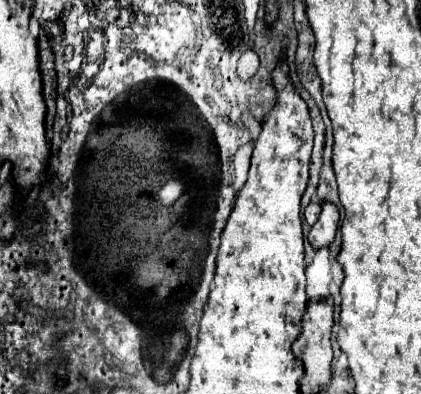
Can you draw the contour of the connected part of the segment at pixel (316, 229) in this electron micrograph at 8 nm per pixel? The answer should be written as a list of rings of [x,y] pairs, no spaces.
[[[324,202],[320,218],[316,220],[316,224],[308,232],[308,242],[312,244],[312,248],[318,250],[318,248],[330,246],[334,242],[334,234],[338,230],[338,220],[340,220],[338,208],[330,202]]]

